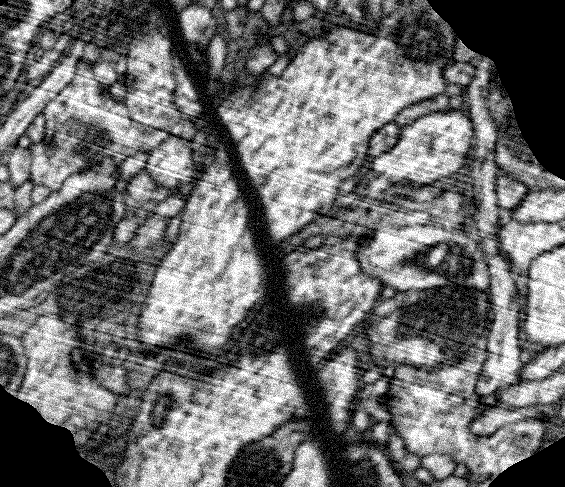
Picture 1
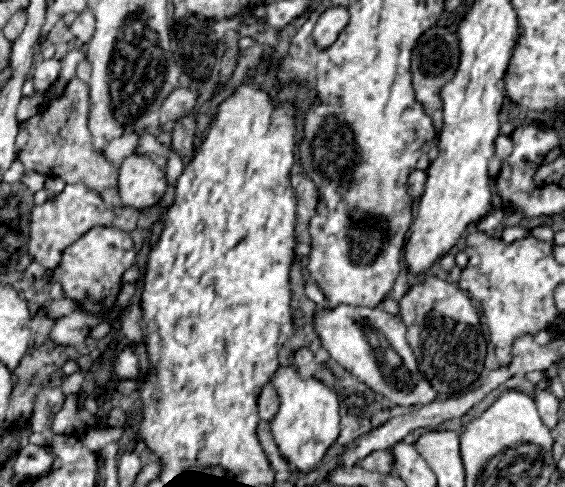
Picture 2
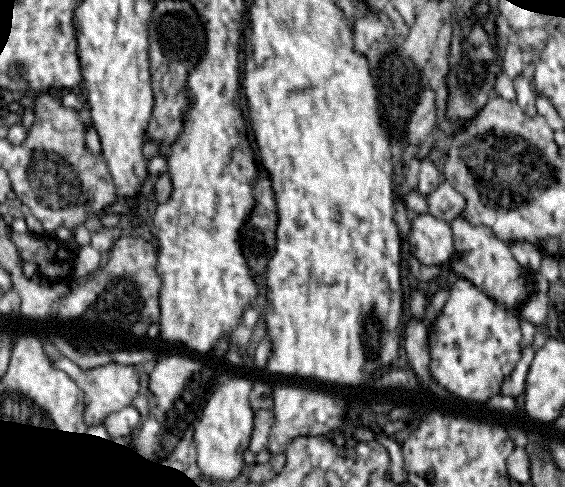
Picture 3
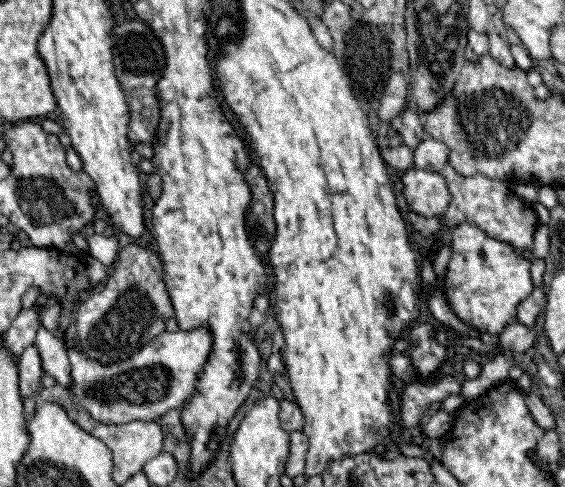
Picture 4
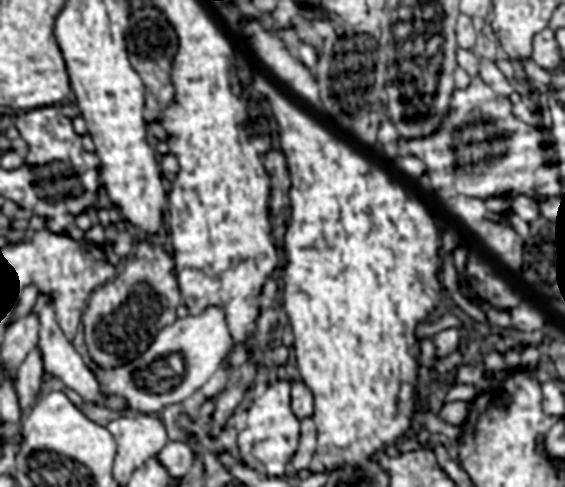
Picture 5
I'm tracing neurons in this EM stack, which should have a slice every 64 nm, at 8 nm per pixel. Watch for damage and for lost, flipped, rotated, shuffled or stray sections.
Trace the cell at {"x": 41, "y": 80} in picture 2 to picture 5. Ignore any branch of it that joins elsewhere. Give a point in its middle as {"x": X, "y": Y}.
{"x": 488, "y": 71}

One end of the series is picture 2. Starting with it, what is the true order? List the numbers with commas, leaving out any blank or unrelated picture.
2, 1, 5, 4, 3

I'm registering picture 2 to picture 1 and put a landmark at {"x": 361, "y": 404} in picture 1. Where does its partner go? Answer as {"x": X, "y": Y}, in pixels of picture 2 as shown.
{"x": 467, "y": 236}

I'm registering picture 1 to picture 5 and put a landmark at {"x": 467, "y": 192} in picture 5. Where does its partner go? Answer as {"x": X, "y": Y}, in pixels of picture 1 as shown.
{"x": 124, "y": 120}

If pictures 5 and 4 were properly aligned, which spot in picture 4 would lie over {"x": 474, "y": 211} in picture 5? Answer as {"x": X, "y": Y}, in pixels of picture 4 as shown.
{"x": 493, "y": 192}

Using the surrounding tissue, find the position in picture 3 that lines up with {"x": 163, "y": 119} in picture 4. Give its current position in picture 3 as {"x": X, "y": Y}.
{"x": 185, "y": 111}

